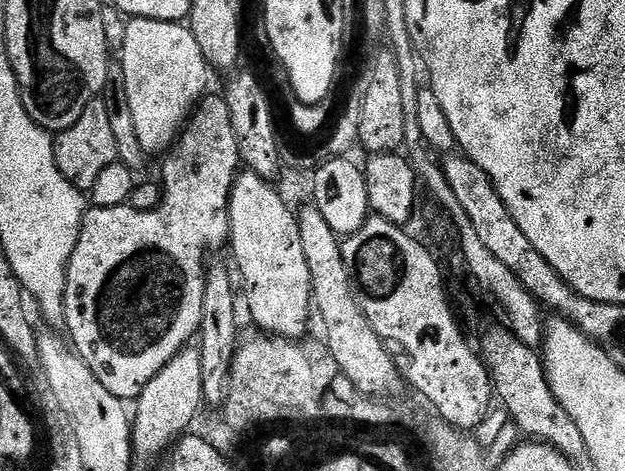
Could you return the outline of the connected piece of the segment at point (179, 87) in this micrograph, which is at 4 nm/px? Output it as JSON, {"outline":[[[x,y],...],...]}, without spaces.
{"outline":[[[130,18],[122,38],[123,80],[136,137],[147,155],[169,151],[182,133],[195,106],[207,93],[206,57],[192,36],[189,25],[151,18]]]}

